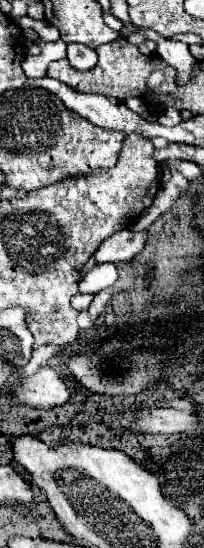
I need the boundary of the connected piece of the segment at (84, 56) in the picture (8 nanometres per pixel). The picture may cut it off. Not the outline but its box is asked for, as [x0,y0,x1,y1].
[67,43,97,71]

